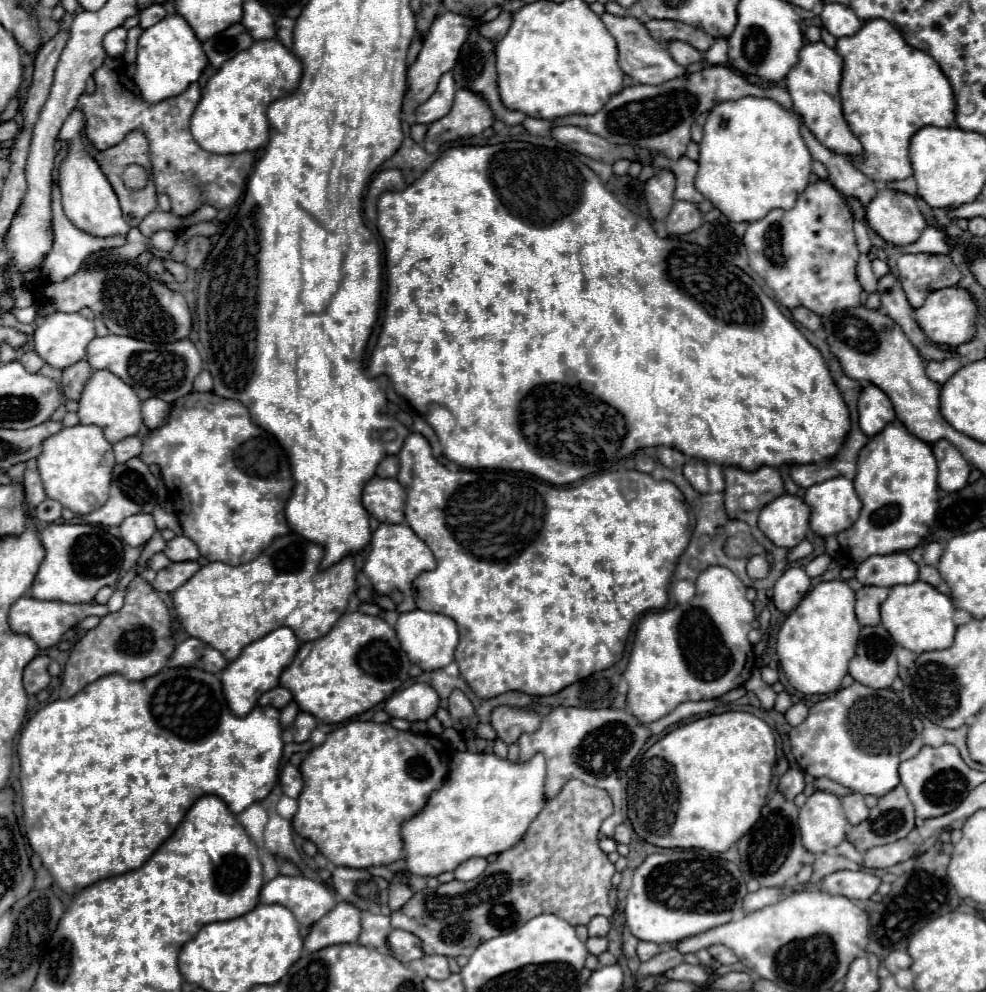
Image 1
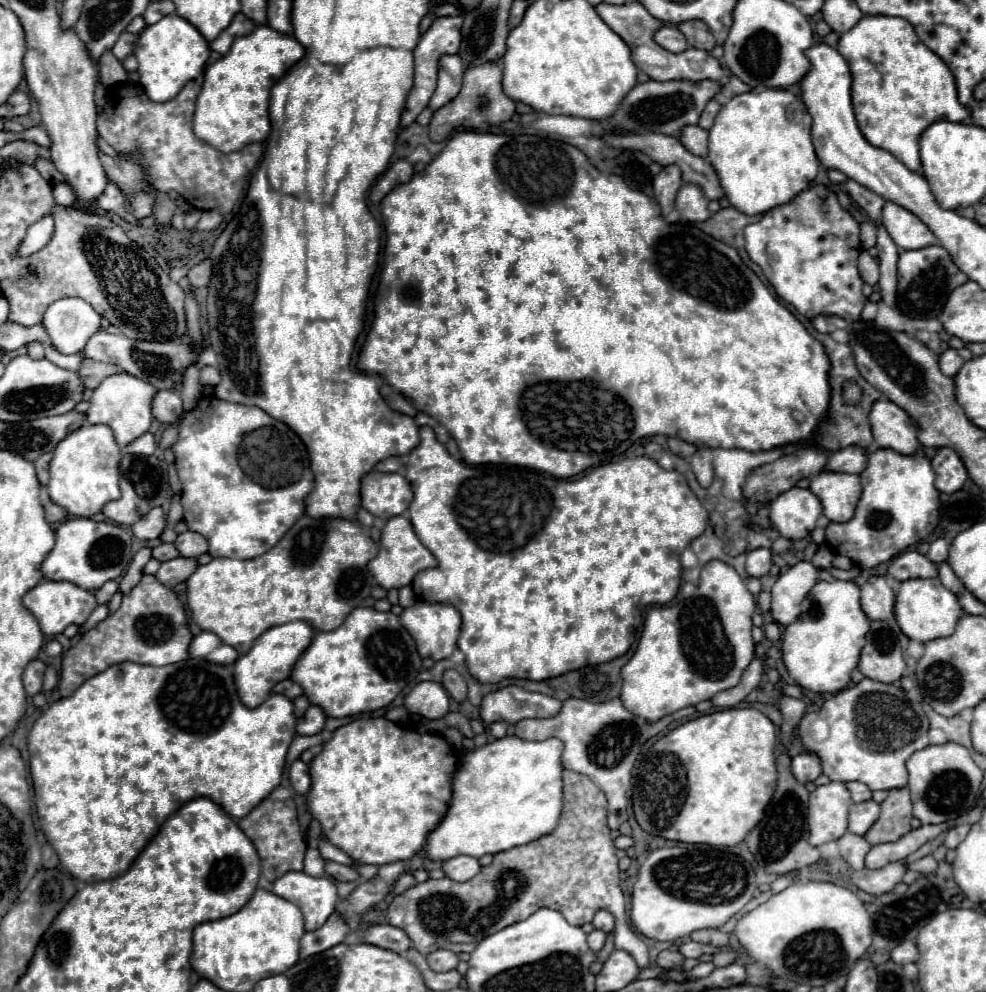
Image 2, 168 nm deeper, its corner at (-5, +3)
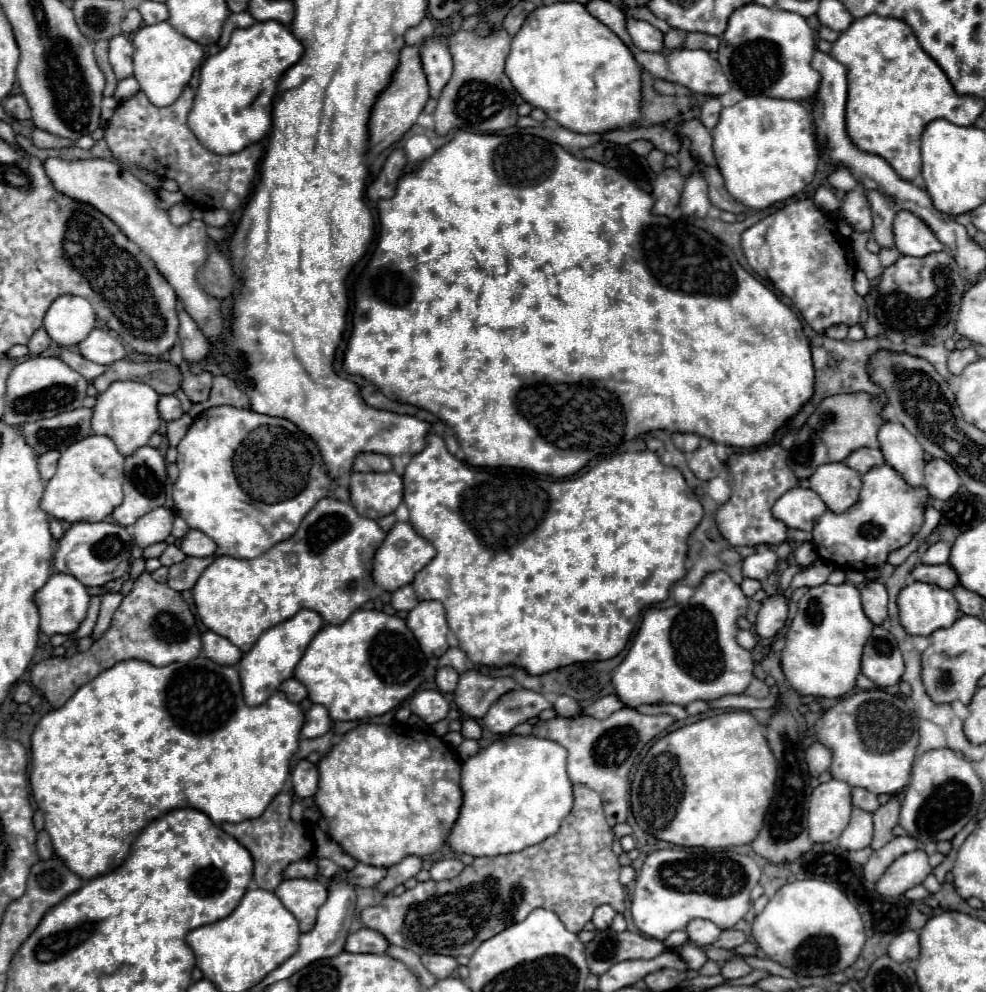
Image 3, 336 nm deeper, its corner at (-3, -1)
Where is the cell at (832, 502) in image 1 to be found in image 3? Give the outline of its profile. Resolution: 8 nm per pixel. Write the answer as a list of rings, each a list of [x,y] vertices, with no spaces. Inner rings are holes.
[[[843,461],[825,463],[815,469],[809,483],[833,513],[843,513],[857,501],[861,491],[861,473]]]

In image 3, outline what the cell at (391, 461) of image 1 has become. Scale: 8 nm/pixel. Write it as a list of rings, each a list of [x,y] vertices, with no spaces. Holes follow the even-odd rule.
[[[357,453],[353,461],[353,471],[391,471],[391,461],[387,455],[379,453]]]

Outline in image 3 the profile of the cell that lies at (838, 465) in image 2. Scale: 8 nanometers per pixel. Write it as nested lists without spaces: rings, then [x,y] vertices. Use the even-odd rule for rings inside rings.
[[[863,447],[863,449],[857,449],[853,451],[845,463],[849,463],[849,467],[857,469],[859,473],[867,473],[869,469],[873,469],[875,465],[883,465],[885,459],[883,459],[883,453],[879,449],[869,449],[869,447]]]

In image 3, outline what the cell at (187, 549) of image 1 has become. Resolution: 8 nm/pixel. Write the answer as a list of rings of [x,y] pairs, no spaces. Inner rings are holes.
[[[189,529],[189,533],[181,539],[181,551],[189,557],[211,557],[215,555],[215,549],[215,541],[197,529]]]

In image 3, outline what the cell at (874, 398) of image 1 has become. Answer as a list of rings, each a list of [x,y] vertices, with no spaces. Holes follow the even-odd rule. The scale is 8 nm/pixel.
[[[885,423],[879,431],[881,451],[885,455],[885,463],[893,467],[907,485],[919,489],[925,487],[923,467],[925,467],[925,453],[917,439],[901,427],[901,423]]]

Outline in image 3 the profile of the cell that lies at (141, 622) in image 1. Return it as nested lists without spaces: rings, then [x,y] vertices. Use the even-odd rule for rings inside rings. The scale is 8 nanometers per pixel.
[[[143,571],[135,579],[135,585],[133,585],[131,593],[125,595],[121,605],[117,607],[117,611],[113,615],[113,621],[111,621],[111,627],[107,629],[107,633],[99,641],[95,641],[87,651],[75,653],[71,659],[51,657],[51,659],[35,663],[33,669],[31,669],[31,683],[33,683],[35,689],[39,689],[43,693],[43,697],[53,705],[53,709],[57,709],[57,707],[63,707],[67,703],[67,699],[81,685],[93,681],[101,671],[113,667],[119,661],[145,659],[145,661],[157,665],[157,667],[161,667],[161,665],[169,665],[169,663],[187,663],[189,659],[195,659],[199,653],[201,653],[201,633],[199,633],[197,625],[195,625],[195,617],[193,617],[189,605],[181,597],[181,593],[173,591],[167,583],[157,583],[147,571]]]

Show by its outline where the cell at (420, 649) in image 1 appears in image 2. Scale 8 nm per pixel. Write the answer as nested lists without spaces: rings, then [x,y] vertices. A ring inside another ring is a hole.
[[[423,603],[403,609],[399,621],[417,643],[421,657],[431,657],[435,661],[451,657],[457,647],[457,637],[461,633],[461,617],[455,607],[447,603]]]

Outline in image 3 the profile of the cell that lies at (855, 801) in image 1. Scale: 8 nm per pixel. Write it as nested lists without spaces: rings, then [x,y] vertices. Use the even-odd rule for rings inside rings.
[[[853,809],[851,821],[845,827],[845,831],[839,837],[839,847],[847,851],[857,851],[863,847],[869,847],[873,837],[873,817],[867,811]]]

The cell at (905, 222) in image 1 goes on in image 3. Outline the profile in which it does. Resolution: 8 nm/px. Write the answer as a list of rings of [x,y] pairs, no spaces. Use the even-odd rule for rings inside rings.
[[[899,211],[893,223],[895,247],[903,255],[929,255],[933,251],[943,251],[945,245],[935,237],[935,233],[911,211]]]

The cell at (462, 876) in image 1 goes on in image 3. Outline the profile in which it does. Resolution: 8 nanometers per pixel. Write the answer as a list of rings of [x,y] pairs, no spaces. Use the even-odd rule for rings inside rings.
[[[441,859],[429,869],[429,873],[431,873],[431,879],[435,879],[435,881],[453,879],[463,871],[463,867],[465,865],[459,859]]]

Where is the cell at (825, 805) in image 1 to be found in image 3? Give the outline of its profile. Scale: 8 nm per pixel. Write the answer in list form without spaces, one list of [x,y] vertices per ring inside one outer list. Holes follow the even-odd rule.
[[[831,779],[813,789],[809,801],[809,837],[815,843],[835,841],[849,823],[851,785]]]

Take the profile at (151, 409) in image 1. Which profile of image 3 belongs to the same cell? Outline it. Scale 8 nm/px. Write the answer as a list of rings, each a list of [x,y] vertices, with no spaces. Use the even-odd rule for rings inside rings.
[[[161,395],[161,399],[159,399],[159,415],[165,421],[179,419],[183,415],[179,399],[175,395]]]

